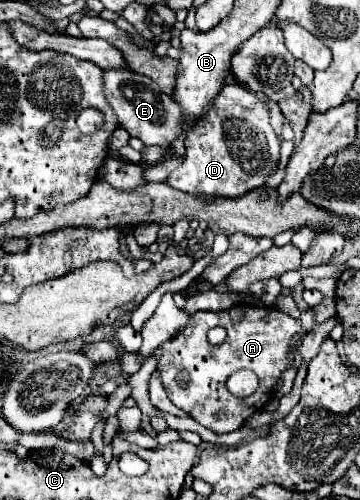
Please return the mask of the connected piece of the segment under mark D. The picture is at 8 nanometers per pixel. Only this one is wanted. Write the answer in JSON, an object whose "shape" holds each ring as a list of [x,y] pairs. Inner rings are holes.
{"shape":[[[225,84],[203,122],[185,138],[185,162],[171,172],[167,184],[203,200],[239,198],[261,188],[279,166],[281,140],[269,124],[269,108],[249,90]]]}

